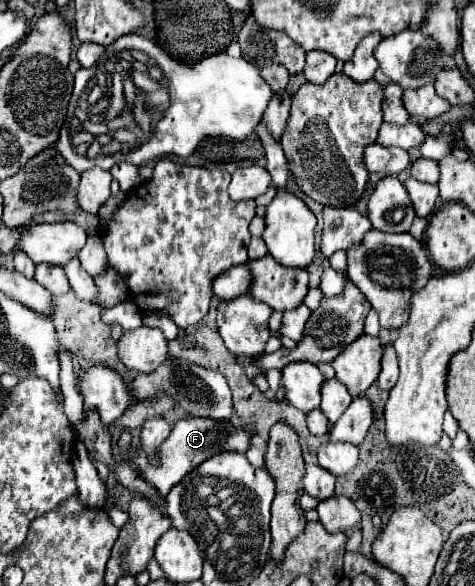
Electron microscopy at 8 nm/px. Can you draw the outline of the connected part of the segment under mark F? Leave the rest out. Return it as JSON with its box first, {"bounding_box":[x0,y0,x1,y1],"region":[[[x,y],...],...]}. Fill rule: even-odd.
{"bounding_box":[127,418,253,498],"region":[[[183,418],[179,422],[175,422],[169,438],[159,446],[159,464],[153,466],[149,464],[149,456],[145,454],[143,448],[135,448],[129,452],[127,460],[139,468],[141,478],[145,482],[149,482],[163,498],[169,494],[169,490],[181,482],[181,478],[185,474],[189,474],[193,468],[197,468],[201,462],[205,462],[207,458],[211,458],[213,454],[219,452],[247,452],[249,442],[251,442],[253,430],[249,430],[247,426],[237,426],[233,422],[215,422],[215,420],[207,420],[207,418]]]}

